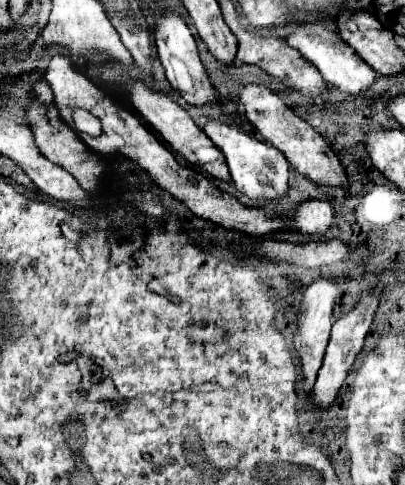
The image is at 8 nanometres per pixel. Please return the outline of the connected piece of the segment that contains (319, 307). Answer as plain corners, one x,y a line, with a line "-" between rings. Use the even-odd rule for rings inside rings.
316,279
304,293
304,301
298,313
298,333
294,333
294,349
300,357
300,365
302,365
302,375
304,375
304,391
306,395
310,395
314,383
316,383
316,375
318,369
322,367
322,359
324,359
324,351
328,345
328,337
330,337
330,329
332,329
332,309
334,309
334,301
338,297
338,285
330,279

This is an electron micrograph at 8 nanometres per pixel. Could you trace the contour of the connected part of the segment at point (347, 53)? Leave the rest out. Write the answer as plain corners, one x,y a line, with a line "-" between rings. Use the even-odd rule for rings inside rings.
334,23
298,25
296,29
292,29
292,35
288,37
288,45
298,49
308,61
312,61
320,69
320,73
328,85
332,85
344,93
350,93
354,97
360,97
362,93
366,93
370,89
370,85
378,79
378,73
372,67
368,67
368,63
364,59
360,59
360,55
348,43
344,43
340,33
336,33

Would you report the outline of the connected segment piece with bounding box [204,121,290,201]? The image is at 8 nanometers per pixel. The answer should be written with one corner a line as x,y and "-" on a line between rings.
208,121
208,125
204,127
204,133
212,139
212,143
224,153
228,167
230,167
230,175
232,181
236,185
236,189
240,193
244,193
246,197
254,199
254,201
276,201
280,197
288,195
288,179
290,179
290,165
286,161
286,157
274,149
268,147
266,143
258,141
256,137
246,135
242,129
232,129
226,123
218,123
218,121

